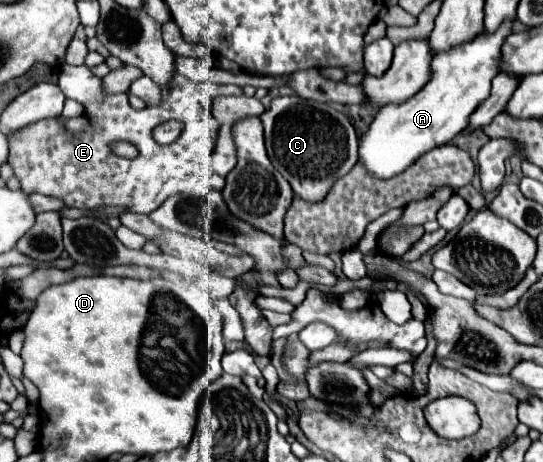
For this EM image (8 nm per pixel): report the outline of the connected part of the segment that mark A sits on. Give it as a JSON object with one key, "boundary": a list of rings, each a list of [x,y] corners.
{"boundary":[[[504,20],[492,34],[480,32],[470,42],[452,46],[432,60],[432,80],[414,98],[400,104],[384,106],[372,126],[360,138],[360,160],[378,178],[392,178],[400,174],[418,158],[436,146],[450,142],[462,132],[470,114],[490,96],[490,82],[500,72],[502,44],[512,34],[512,20]]]}

